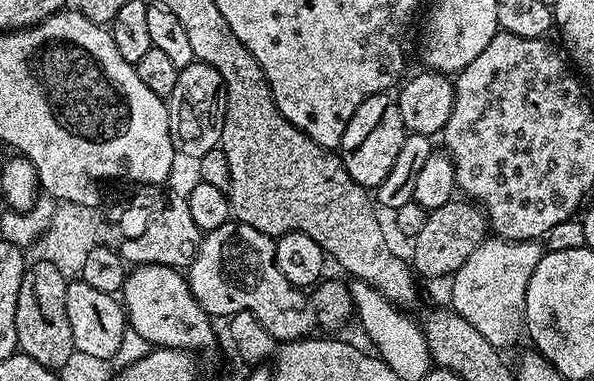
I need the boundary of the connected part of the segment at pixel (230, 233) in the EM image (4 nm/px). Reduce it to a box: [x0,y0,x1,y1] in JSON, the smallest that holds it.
[187,220,353,342]

